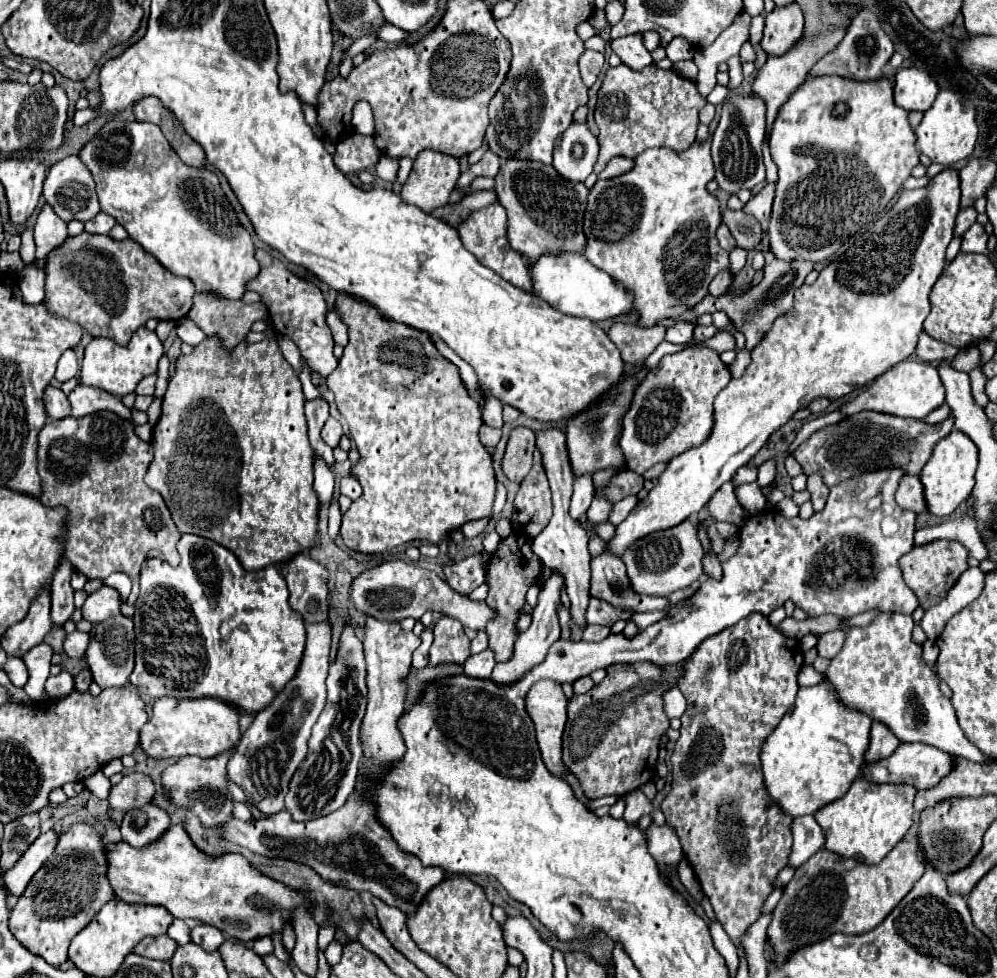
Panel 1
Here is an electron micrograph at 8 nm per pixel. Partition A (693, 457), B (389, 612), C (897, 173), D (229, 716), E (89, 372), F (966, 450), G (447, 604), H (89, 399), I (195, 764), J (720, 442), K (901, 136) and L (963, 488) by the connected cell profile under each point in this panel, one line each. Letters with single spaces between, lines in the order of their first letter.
A J
B G
C K
D
E
F L
H
I

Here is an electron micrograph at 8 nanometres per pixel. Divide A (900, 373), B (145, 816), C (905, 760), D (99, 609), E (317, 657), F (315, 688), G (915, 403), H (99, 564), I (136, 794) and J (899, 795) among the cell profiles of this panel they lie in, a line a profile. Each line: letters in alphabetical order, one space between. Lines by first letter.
A G
B
C
D
E F
H
I
J

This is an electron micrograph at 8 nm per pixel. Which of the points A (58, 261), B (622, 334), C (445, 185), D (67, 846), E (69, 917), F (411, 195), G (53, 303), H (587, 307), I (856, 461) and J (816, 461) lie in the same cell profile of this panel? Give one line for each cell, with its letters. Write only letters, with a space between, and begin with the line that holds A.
A G
B
C F
D E
H
I J

